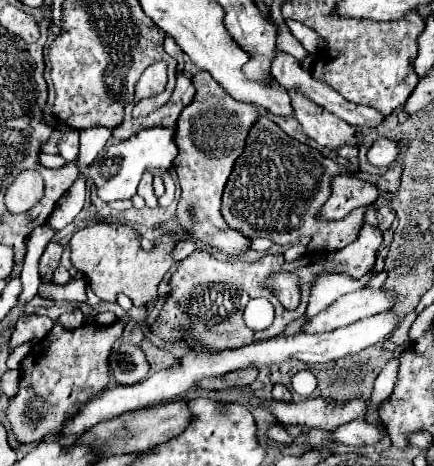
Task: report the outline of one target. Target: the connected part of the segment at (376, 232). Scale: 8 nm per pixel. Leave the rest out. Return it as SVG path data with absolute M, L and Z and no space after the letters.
M362 225L352 245L346 245L344 249L338 249L330 255L328 267L332 271L342 271L358 279L360 275L366 275L372 269L380 245L382 245L382 231L378 227Z

